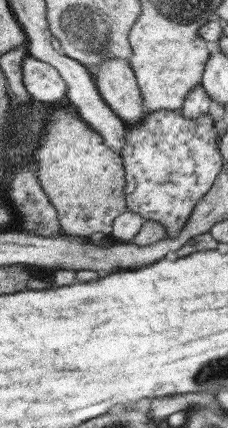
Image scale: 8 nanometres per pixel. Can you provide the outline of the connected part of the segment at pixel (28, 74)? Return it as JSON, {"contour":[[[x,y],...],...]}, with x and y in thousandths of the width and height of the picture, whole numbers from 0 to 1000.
{"contour":[[[114,131],[88,161],[96,196],[145,238],[237,243],[237,234],[285,229],[285,192],[224,152]]]}

